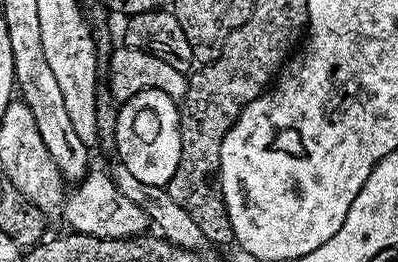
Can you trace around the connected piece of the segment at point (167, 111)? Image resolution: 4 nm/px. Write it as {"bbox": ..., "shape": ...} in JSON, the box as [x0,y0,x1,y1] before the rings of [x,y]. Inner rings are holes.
{"bbox":[115,90,179,186],"shape":[[[143,90],[130,100],[124,101],[117,110],[117,143],[115,145],[116,159],[131,170],[137,180],[148,181],[151,186],[162,186],[168,181],[177,165],[179,155],[179,104],[169,100],[167,94]]]}

